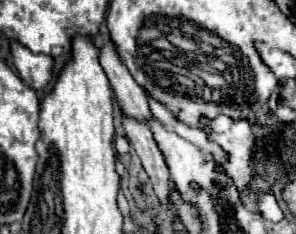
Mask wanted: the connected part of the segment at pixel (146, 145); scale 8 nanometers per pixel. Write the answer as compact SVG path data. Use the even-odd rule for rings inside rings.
M123 117L123 127L125 127L125 137L129 139L129 143L135 147L137 155L141 157L141 163L151 179L151 187L155 191L155 195L159 197L159 201L163 205L173 205L171 203L171 189L169 189L169 169L163 161L163 155L159 153L159 147L155 145L155 139L151 137L151 133L147 133L147 129L143 129L143 125L135 125L135 121L131 121L131 117Z

